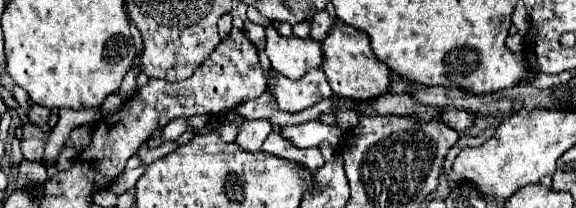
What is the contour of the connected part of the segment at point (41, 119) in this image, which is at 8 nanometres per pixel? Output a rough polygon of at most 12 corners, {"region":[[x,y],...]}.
{"region":[[29,101],[29,119],[49,133],[51,111]]}

